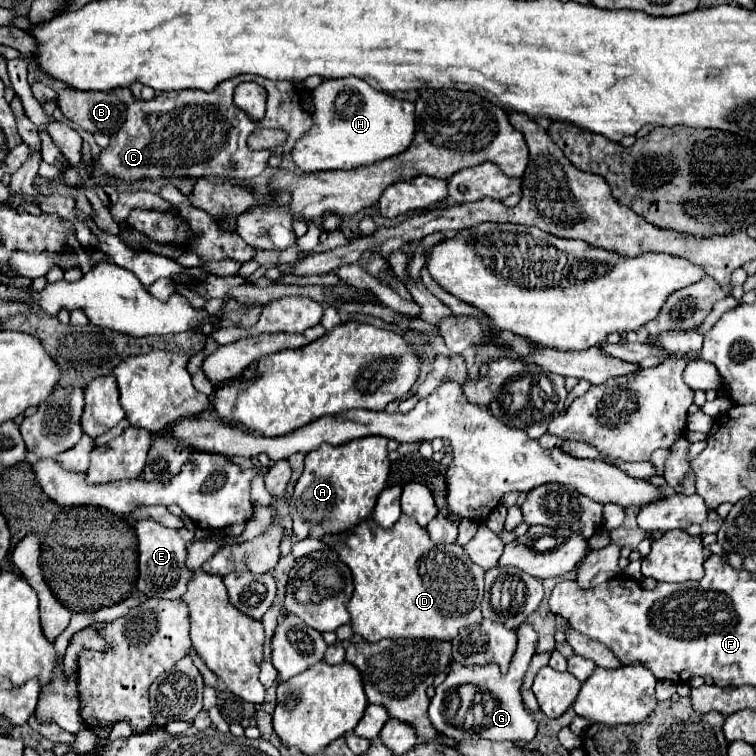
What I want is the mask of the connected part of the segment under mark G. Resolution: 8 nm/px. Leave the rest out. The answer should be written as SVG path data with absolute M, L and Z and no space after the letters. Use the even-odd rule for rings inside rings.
M521 624L517 628L519 644L517 652L511 660L511 666L507 674L503 676L495 664L489 666L461 666L461 664L451 664L451 670L445 678L443 684L435 688L435 696L431 698L429 704L429 718L433 726L455 740L479 740L479 738L489 738L489 740L511 740L511 742L531 742L535 732L537 732L537 722L531 718L531 714L525 710L519 688L523 682L523 676L529 668L531 656L535 654L535 632L529 624ZM461 688L471 688L473 698L471 702L463 702L459 696Z

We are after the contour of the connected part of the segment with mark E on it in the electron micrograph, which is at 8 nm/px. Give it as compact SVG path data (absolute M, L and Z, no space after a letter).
M137 520L137 550L139 550L139 578L137 578L137 592L145 594L147 598L169 598L179 600L187 590L187 584L193 578L193 572L187 568L187 546L177 534L177 530L165 528L153 520Z

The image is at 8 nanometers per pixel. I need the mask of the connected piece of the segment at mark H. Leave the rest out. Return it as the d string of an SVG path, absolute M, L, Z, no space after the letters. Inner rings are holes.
M341 78L341 80L323 80L313 90L313 128L307 136L303 136L293 148L295 164L305 172L319 172L319 170L353 170L357 166L365 166L389 156L403 152L415 134L415 106L407 100L397 100L391 94L375 92L369 84L359 78Z

